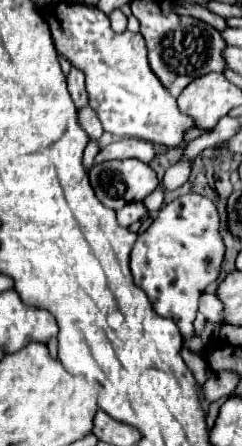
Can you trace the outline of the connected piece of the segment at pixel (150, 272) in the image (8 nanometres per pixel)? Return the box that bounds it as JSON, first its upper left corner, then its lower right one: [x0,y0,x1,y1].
[130,193,224,339]

